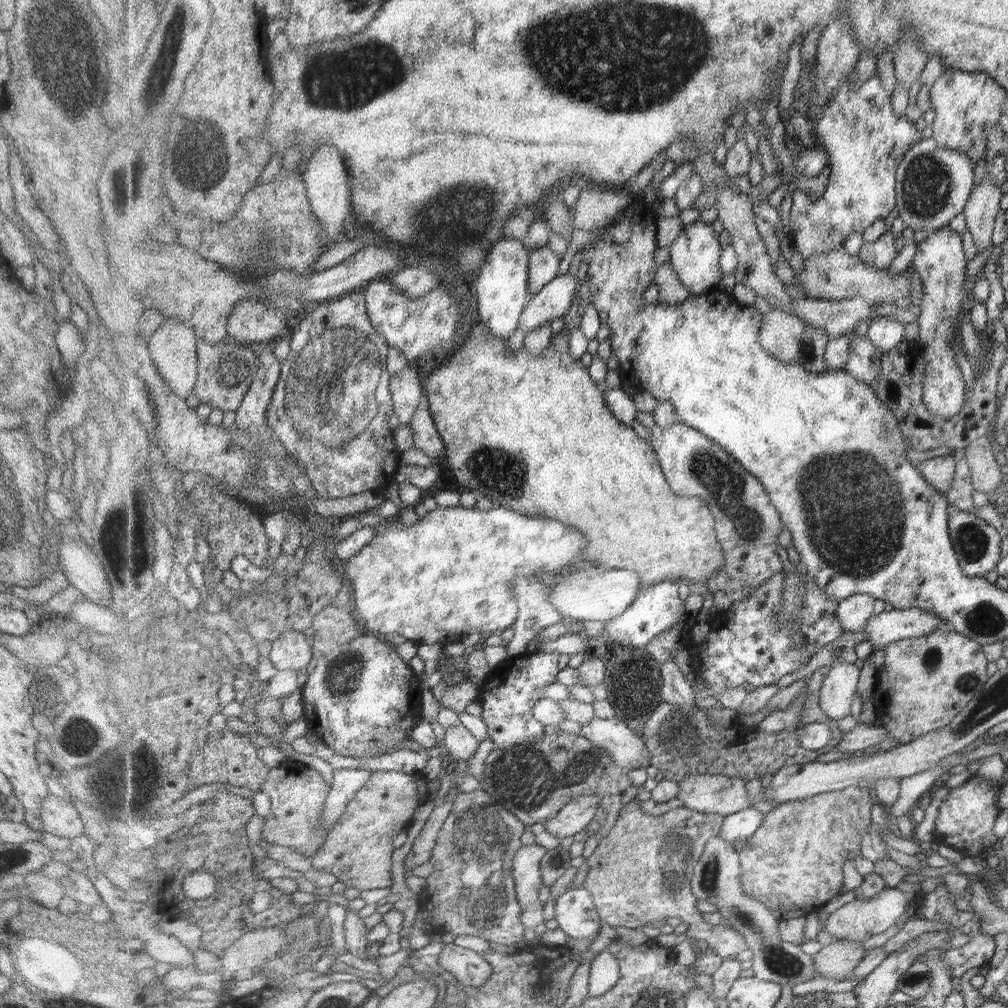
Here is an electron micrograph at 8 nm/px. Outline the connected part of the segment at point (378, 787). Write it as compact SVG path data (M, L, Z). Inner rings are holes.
M377 771L367 785L349 802L347 812L337 826L326 835L323 846L311 856L311 866L321 872L329 872L346 886L354 885L360 892L365 890L390 889L393 887L393 853L395 839L401 830L412 824L417 808L428 801L427 780L421 773L407 774L400 771Z

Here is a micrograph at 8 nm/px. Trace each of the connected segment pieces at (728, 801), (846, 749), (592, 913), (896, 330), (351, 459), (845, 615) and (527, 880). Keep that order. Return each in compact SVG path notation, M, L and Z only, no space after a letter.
M724 775L689 776L678 782L678 799L690 810L727 817L753 807L745 788L746 781Z
M861 722L851 731L843 734L843 739L833 752L853 754L857 750L872 751L881 743L889 739L889 729L881 725L871 725Z
M574 884L557 899L554 919L575 940L587 938L591 941L601 930L602 918L593 895L588 889L577 888Z
M882 316L870 322L867 338L877 348L886 351L897 350L899 344L905 340L905 327L897 318Z
M359 292L348 293L331 301L323 301L321 304L315 305L298 323L295 324L292 335L290 336L290 351L282 365L279 384L276 386L275 394L273 394L273 403L269 407L268 423L274 435L284 444L288 457L295 457L300 462L302 471L310 476L313 486L318 490L321 497L329 498L345 498L358 495L362 492L372 491L381 493L393 482L396 476L396 470L400 466L401 448L397 444L393 431L393 422L389 422L389 418L393 418L396 414L395 400L393 400L393 410L385 410L385 406L379 406L377 402L377 390L381 386L381 374L383 368L387 366L387 352L381 352L383 344L385 344L383 336L373 327L371 316L368 314L368 306L365 294Z
M855 594L840 602L837 614L845 632L866 630L868 620L875 616L875 599L871 594Z
M525 845L517 851L516 865L513 867L513 879L517 884L517 899L523 910L540 900L539 892L543 888L541 863L548 851L543 846Z

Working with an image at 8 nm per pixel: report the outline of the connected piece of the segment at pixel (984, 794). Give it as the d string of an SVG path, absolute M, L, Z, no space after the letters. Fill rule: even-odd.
M974 775L962 786L949 790L947 799L938 810L934 829L935 839L959 852L968 852L971 856L994 855L995 844L1000 842L1000 838L995 835L993 829L1002 809L999 804L999 789L993 785L991 780Z

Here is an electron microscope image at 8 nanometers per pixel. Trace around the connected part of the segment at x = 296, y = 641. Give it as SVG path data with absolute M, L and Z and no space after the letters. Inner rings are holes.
M289 628L273 641L268 658L276 669L295 670L299 674L312 661L313 655L309 632Z

